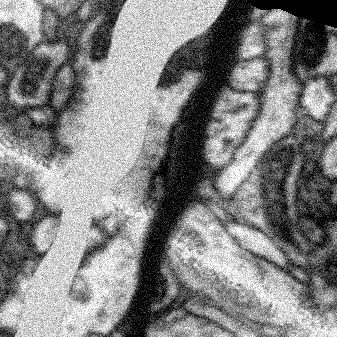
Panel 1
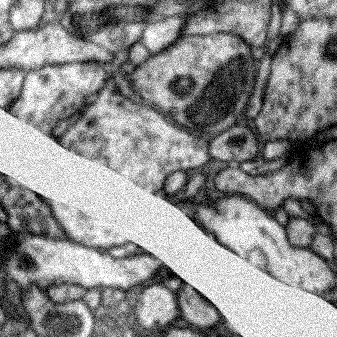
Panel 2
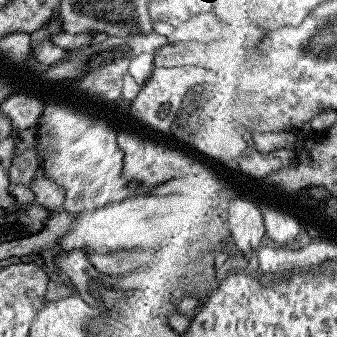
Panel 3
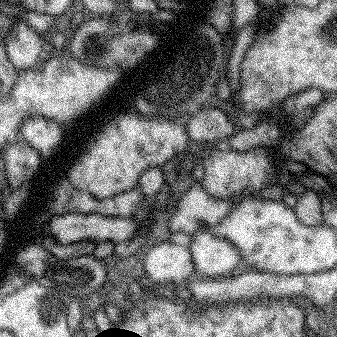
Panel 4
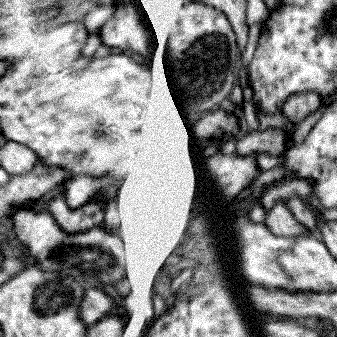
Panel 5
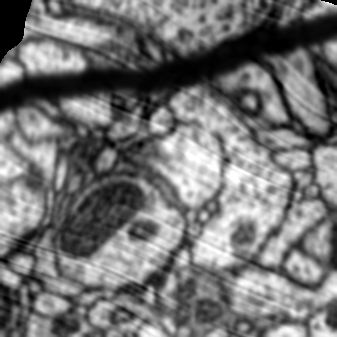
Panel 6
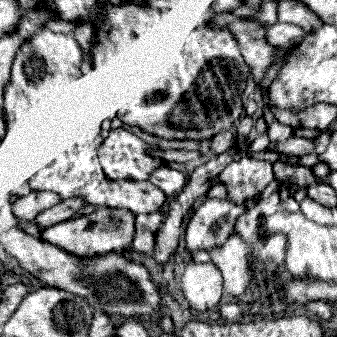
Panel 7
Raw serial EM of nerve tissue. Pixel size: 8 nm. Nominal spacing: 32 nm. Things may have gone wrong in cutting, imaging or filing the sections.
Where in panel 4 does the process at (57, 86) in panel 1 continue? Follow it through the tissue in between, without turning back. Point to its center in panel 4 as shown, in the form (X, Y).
(75, 250)

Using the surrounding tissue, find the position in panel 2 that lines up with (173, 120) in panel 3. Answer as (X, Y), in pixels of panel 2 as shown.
(190, 100)

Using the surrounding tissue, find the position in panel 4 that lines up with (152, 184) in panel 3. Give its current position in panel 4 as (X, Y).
(100, 202)

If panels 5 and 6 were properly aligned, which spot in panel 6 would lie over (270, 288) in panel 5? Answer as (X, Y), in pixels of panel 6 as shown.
(77, 44)

